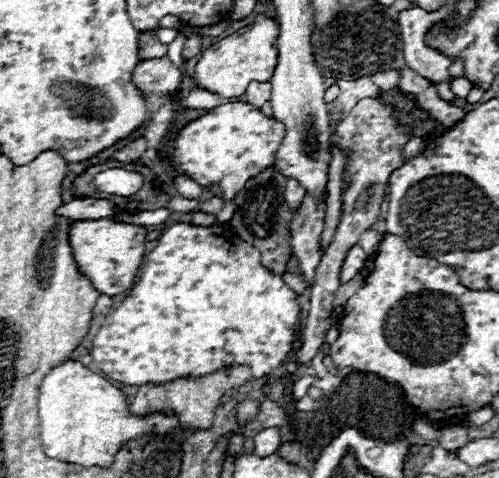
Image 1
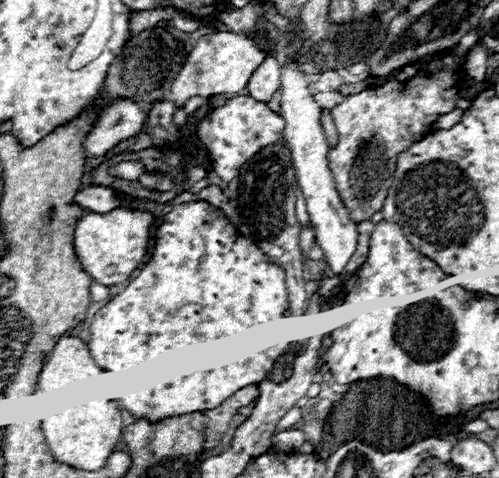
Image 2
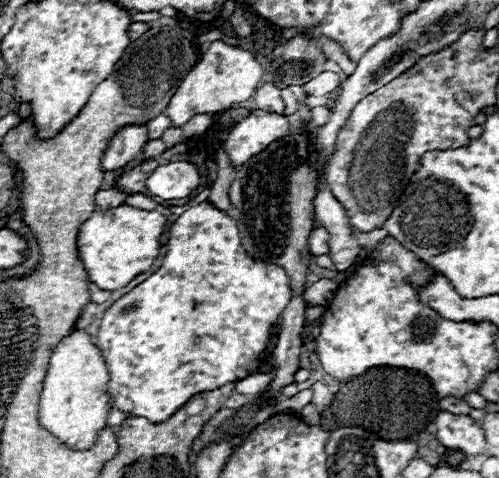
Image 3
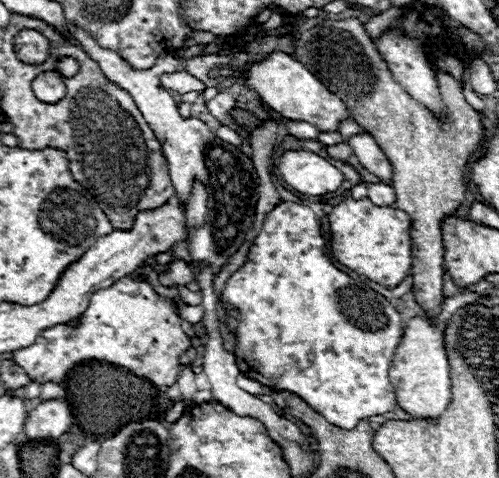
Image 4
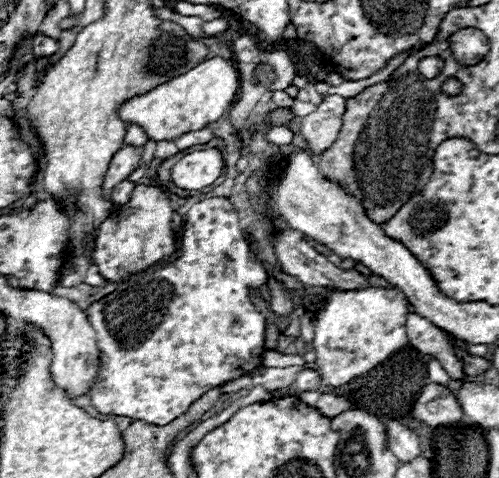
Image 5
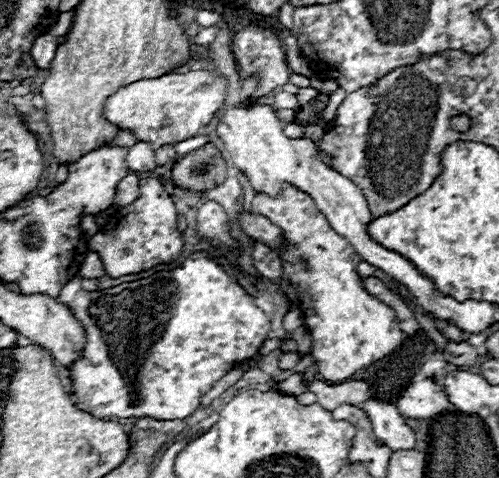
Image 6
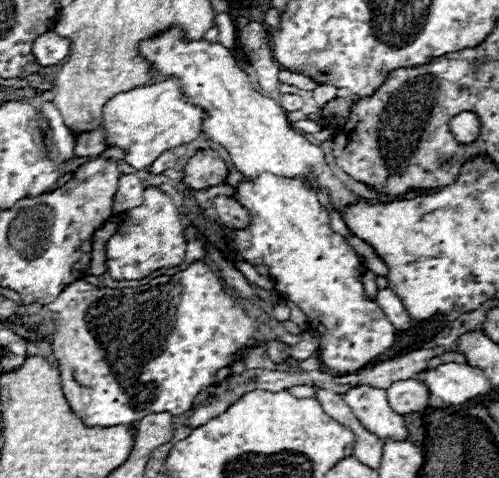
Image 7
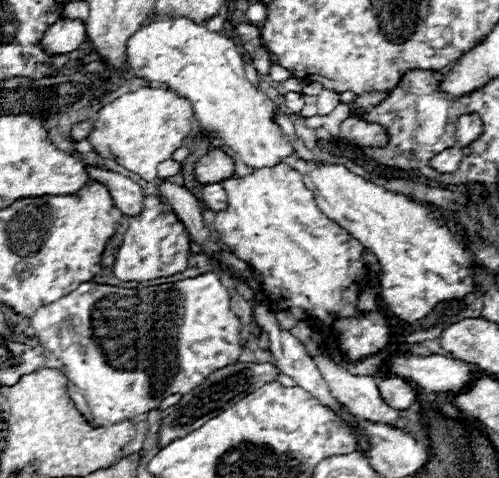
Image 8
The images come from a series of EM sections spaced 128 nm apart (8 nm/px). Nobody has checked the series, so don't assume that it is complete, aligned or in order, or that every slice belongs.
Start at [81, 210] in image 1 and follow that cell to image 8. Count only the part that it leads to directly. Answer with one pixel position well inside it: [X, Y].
[127, 195]

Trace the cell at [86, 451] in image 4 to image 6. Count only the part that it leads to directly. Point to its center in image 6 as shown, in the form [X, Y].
[388, 424]

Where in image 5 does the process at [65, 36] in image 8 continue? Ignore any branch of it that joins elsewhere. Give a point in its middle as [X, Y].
[43, 47]

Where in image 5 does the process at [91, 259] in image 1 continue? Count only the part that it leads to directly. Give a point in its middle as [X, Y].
[139, 234]

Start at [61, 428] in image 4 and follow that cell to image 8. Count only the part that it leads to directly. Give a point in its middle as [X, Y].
[398, 392]

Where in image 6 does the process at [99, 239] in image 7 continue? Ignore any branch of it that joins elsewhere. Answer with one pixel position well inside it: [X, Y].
[93, 268]

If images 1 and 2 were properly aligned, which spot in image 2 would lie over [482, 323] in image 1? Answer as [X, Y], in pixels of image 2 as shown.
[483, 325]

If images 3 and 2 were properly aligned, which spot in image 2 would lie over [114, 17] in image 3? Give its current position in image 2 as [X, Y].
[110, 4]

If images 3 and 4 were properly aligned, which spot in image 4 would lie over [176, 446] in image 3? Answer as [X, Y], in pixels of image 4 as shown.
[322, 446]

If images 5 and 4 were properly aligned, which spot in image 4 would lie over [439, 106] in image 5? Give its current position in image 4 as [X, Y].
[59, 106]

